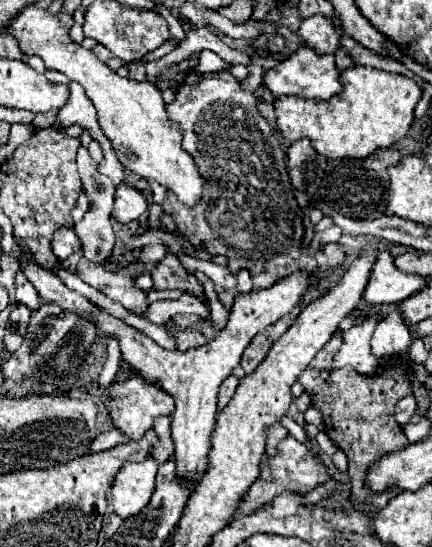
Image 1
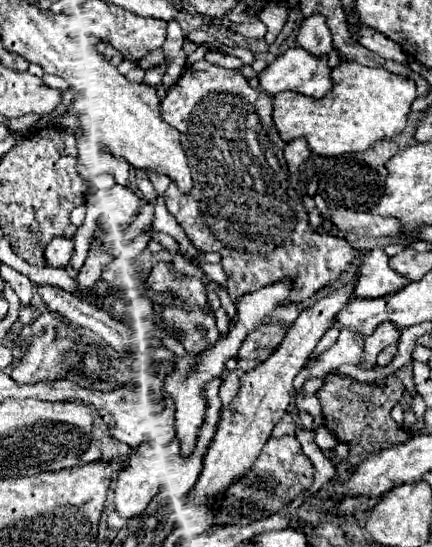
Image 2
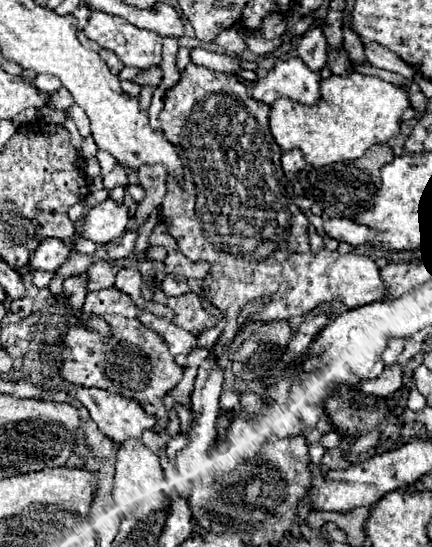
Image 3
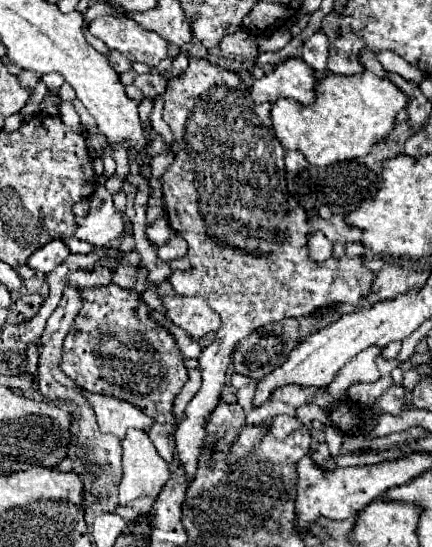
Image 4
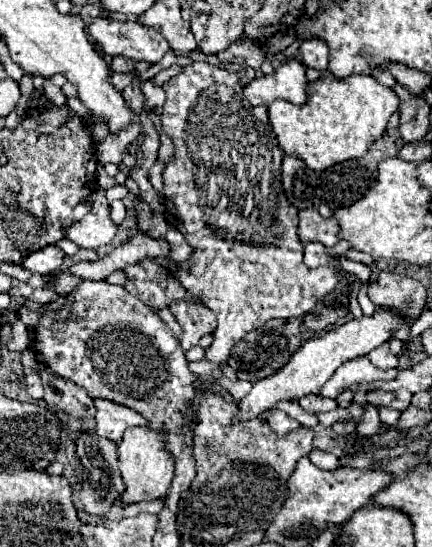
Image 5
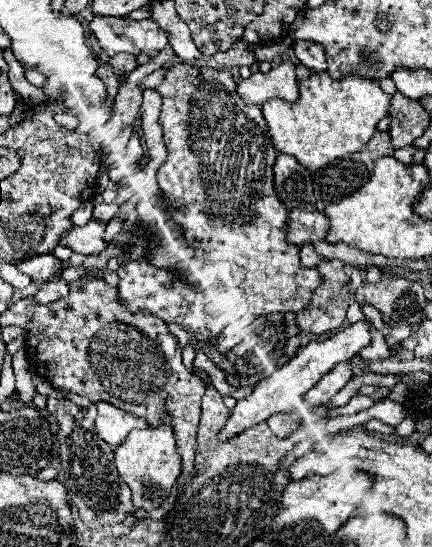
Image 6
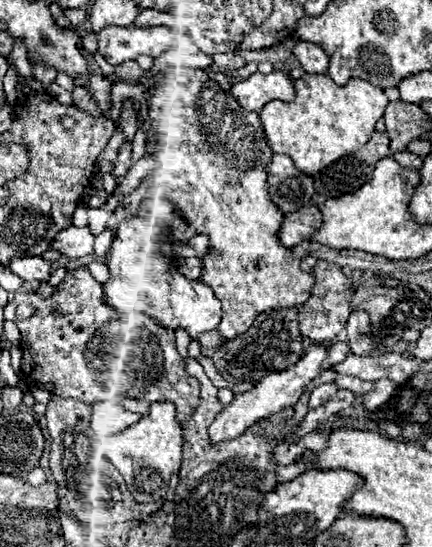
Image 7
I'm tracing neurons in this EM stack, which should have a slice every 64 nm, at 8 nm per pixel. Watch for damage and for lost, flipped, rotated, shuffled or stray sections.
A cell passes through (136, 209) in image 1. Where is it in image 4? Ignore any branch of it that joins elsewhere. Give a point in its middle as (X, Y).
(103, 226)

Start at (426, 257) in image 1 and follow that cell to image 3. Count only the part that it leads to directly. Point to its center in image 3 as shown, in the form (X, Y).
(400, 277)

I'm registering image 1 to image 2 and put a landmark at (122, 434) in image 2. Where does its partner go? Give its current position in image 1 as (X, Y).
(121, 430)

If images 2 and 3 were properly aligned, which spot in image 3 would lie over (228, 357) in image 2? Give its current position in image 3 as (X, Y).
(225, 364)

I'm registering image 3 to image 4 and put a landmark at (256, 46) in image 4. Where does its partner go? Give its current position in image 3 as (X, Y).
(252, 49)

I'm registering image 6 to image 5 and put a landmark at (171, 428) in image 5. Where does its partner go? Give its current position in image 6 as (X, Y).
(173, 431)

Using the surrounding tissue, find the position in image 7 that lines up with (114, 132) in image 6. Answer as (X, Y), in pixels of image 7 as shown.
(118, 137)

